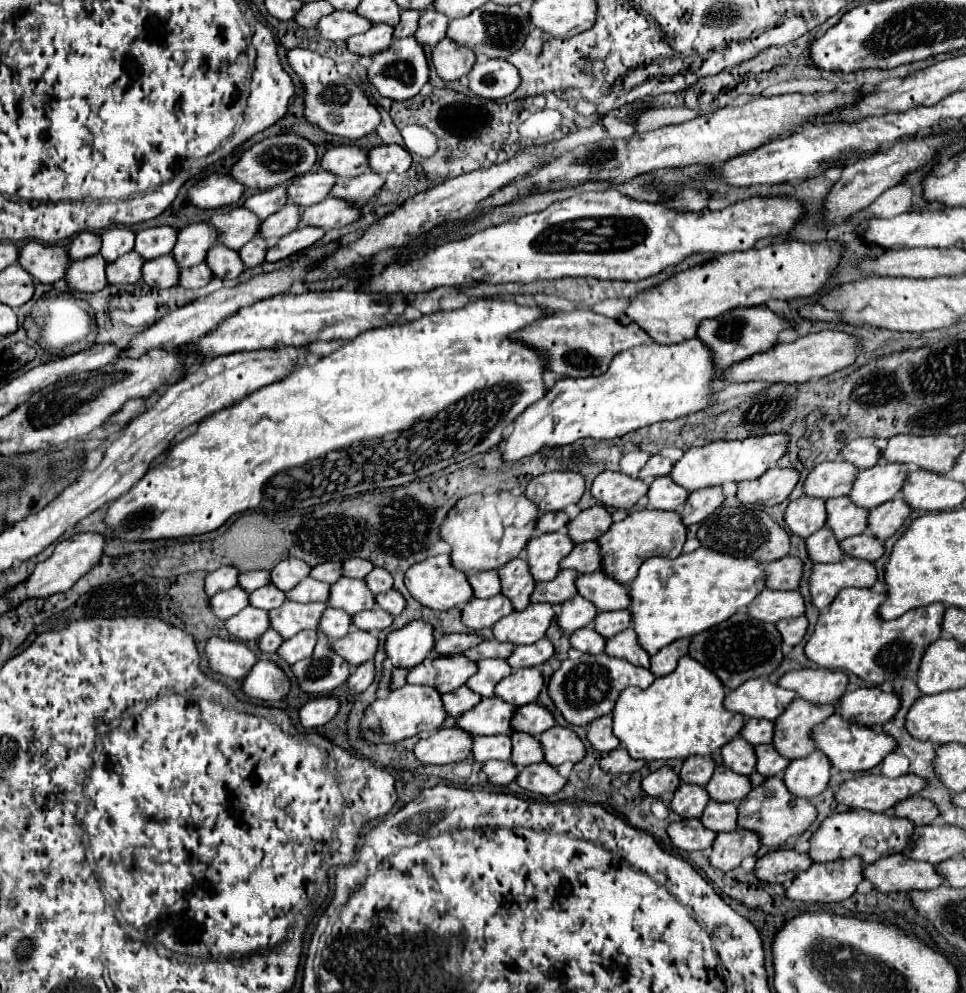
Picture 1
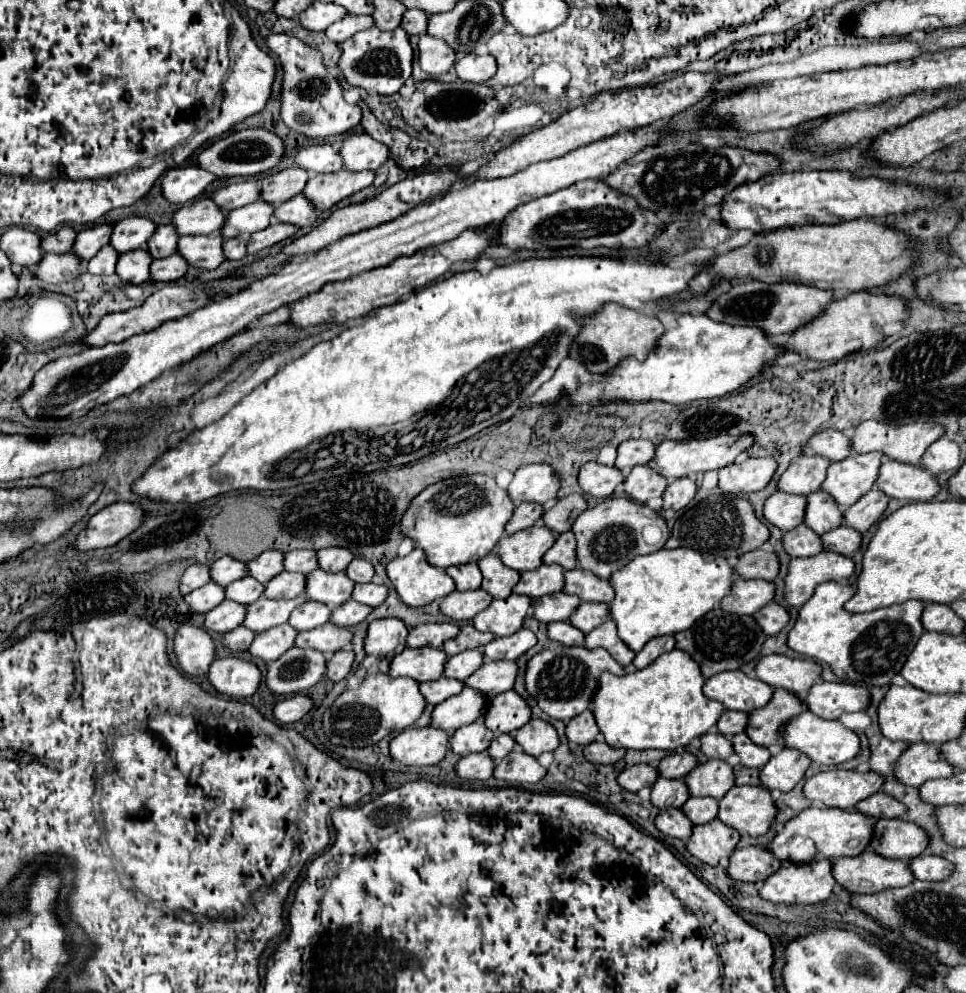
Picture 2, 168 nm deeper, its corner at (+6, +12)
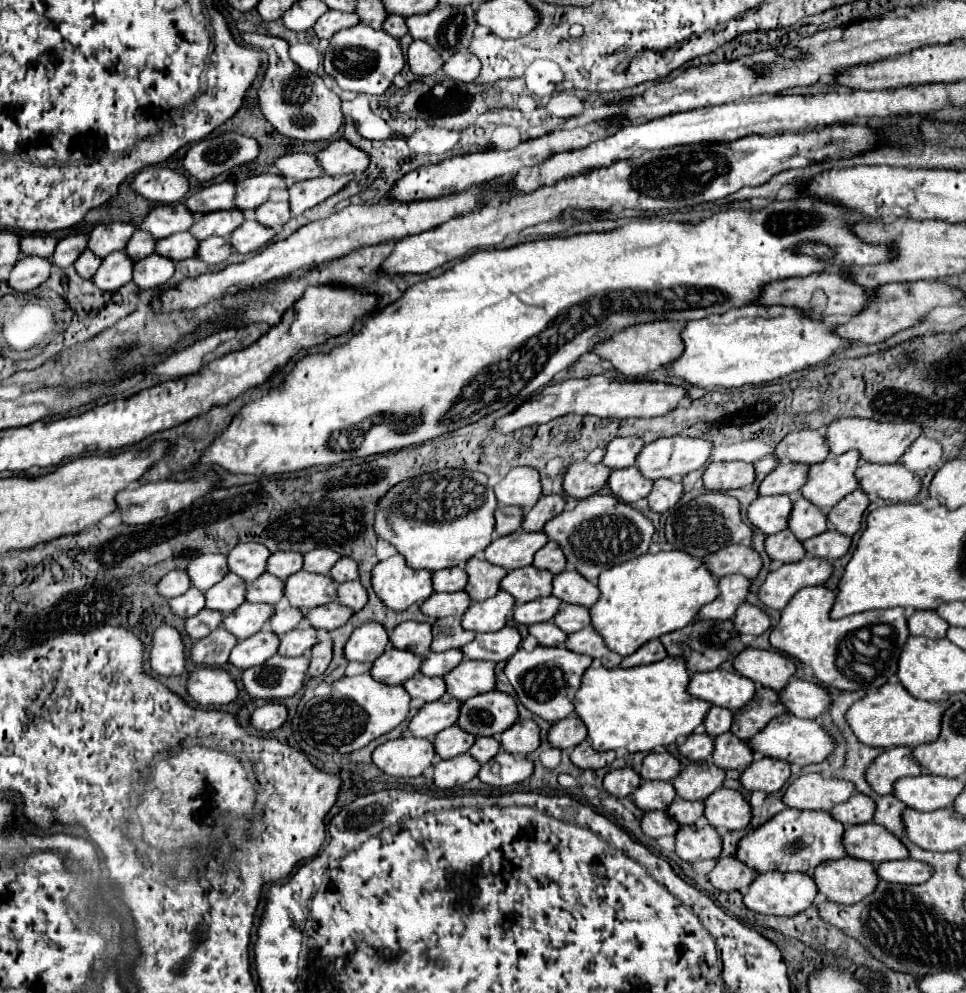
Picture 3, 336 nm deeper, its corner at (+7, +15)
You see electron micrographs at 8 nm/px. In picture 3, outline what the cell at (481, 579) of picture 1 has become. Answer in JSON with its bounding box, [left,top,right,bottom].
[432,566,468,592]

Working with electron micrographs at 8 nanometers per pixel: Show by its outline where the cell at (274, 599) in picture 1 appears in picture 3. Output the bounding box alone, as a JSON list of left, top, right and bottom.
[206,574,246,614]

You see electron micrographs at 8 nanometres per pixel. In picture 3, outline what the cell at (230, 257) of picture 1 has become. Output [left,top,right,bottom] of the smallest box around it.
[156,232,200,262]

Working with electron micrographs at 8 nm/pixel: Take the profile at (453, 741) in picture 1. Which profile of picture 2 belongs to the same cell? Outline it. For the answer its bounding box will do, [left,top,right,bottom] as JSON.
[389,727,449,767]

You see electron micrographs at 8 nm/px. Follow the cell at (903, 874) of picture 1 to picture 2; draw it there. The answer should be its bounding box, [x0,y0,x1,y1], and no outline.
[833,851,913,893]

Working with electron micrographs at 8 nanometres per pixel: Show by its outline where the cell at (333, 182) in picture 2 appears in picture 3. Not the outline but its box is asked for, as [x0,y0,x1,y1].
[288,174,354,216]

